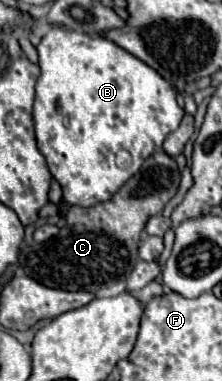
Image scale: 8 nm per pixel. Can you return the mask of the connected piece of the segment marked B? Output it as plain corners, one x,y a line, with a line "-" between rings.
51,27
37,45
37,53
41,67
33,103
37,147
45,155
51,175
59,181
65,203
81,207
103,203
111,199
121,185
135,175
135,171
139,171
149,155
161,149
165,137
179,127
185,111
177,105
177,93
167,79
105,37

